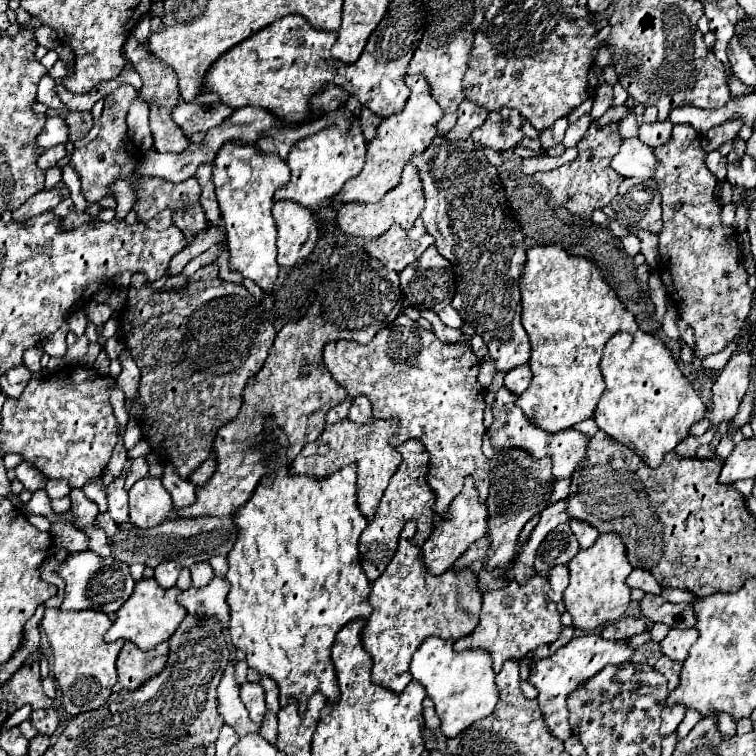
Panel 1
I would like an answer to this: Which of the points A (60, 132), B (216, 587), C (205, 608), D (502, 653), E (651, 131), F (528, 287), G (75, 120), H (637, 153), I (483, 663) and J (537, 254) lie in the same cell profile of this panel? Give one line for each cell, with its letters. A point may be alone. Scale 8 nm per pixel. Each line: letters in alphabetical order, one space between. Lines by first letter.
A
B C
D
E
F J
G
H
I

